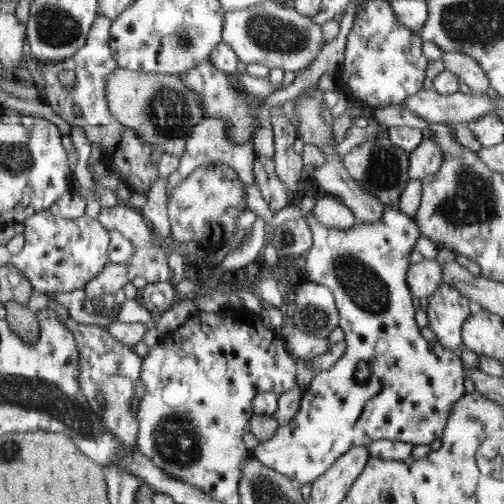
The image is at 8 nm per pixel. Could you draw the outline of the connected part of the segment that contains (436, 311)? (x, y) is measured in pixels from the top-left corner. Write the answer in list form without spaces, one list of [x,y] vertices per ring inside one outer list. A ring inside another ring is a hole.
[[[441,285],[427,297],[427,324],[436,338],[435,344],[453,353],[462,342],[462,324],[474,307],[449,285]]]

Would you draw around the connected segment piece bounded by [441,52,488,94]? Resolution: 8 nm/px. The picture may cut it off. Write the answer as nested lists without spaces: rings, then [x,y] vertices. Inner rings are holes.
[[[444,52],[441,60],[444,69],[455,74],[473,93],[485,93],[488,87],[488,78],[478,62],[460,52]]]

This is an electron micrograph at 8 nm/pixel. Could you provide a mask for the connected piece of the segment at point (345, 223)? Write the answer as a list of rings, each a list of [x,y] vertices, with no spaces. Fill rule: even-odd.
[[[319,193],[312,211],[316,219],[325,225],[325,228],[349,230],[359,221],[354,212],[343,201],[334,195]]]

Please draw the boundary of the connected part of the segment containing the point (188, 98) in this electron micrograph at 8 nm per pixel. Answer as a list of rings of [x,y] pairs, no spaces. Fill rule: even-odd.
[[[117,67],[107,79],[106,95],[115,118],[134,128],[143,141],[153,144],[177,137],[187,139],[193,129],[206,119],[206,110],[198,92],[189,88],[180,75],[160,73],[155,76],[145,71]]]

